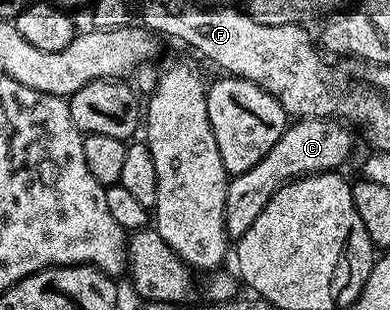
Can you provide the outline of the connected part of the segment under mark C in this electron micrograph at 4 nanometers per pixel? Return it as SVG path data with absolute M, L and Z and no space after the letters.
M304 117L288 124L286 131L269 147L265 159L249 171L236 173L228 183L225 193L224 225L228 238L237 239L253 227L257 215L265 211L265 203L273 199L273 195L297 177L308 177L310 173L329 173L338 170L339 165L347 161L355 141L351 138L352 130L344 122L338 119L326 117Z

